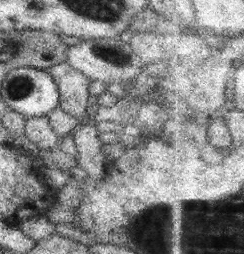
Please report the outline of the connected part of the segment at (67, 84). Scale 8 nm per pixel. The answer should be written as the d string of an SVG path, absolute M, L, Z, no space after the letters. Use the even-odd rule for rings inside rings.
M66 61L50 66L50 68L46 69L46 72L52 77L54 83L56 83L56 89L58 89L59 109L70 117L74 117L79 123L86 120L89 112L89 106L86 102L86 98L88 98L89 95L88 78L70 67Z

